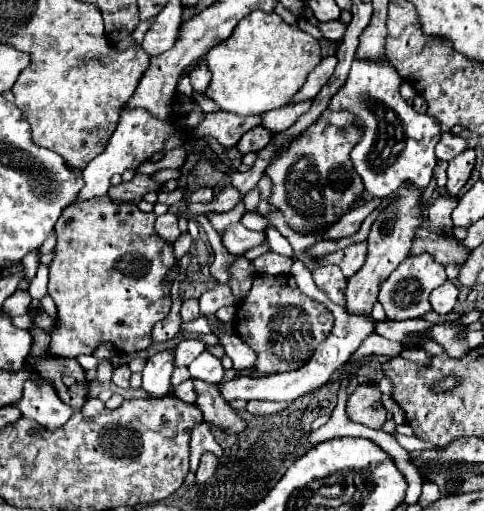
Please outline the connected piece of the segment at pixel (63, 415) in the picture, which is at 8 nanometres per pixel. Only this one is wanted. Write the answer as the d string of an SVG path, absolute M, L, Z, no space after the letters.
M34 369L31 371L32 379L27 380L23 385L18 409L22 411L22 417L36 421L42 429L56 431L72 417L74 409L60 401L52 385L36 385L40 376Z

